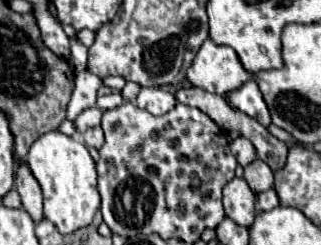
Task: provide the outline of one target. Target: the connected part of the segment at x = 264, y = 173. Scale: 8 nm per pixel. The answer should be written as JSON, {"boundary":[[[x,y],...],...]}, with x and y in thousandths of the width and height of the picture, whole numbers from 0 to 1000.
{"boundary":[[[794,649],[763,682],[763,739],[776,747],[788,788],[838,780],[850,763],[850,698],[838,690],[832,665],[819,665],[813,649]]]}

